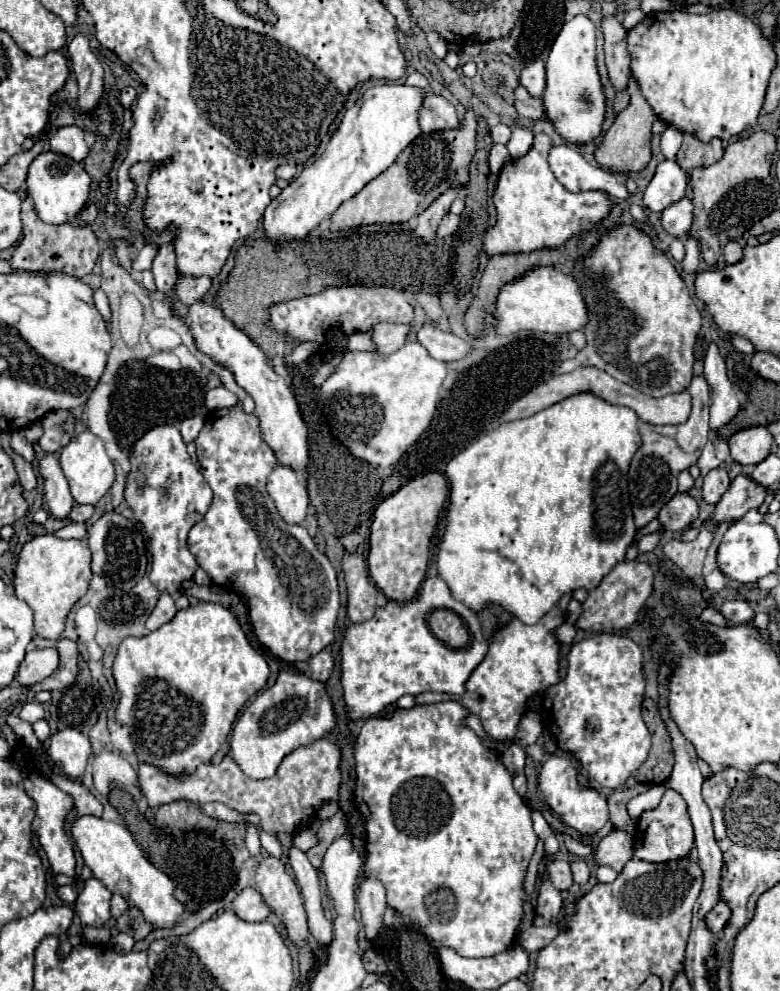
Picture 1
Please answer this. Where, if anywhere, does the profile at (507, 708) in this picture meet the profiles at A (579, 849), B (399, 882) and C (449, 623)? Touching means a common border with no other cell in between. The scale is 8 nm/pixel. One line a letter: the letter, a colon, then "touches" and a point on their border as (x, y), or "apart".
A: apart
B: touches (461, 704)
C: apart

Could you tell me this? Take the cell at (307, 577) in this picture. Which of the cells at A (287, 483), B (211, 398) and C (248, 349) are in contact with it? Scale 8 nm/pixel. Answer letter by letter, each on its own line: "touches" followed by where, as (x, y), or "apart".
A: touches (273, 500)
B: touches (223, 407)
C: touches (265, 440)

